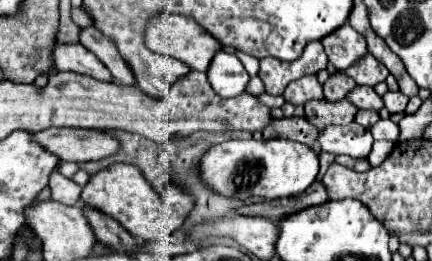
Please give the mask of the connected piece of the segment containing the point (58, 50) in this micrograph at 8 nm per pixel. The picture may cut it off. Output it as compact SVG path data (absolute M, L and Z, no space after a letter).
M54 43L52 49L52 61L56 71L74 71L74 73L84 73L92 75L100 81L112 81L110 71L96 59L94 53L90 53L84 45L80 43Z

